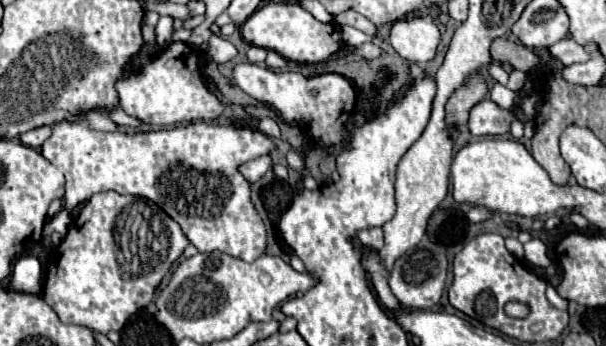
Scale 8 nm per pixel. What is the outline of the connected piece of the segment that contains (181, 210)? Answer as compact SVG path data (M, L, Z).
M61 121L53 127L53 135L43 143L41 153L53 165L57 165L65 179L65 209L45 223L42 243L53 249L51 235L53 231L65 235L71 223L71 209L79 203L89 201L95 193L101 191L117 191L121 195L141 195L155 201L171 219L175 219L185 237L203 253L223 251L231 257L239 257L243 261L255 261L265 253L267 247L267 231L261 215L251 203L251 183L241 175L239 167L253 159L253 155L271 155L277 145L259 129L251 127L231 127L231 125L215 125L215 123L189 123L175 129L159 129L159 131L139 131L139 133L123 133L123 131L95 131L83 123Z

